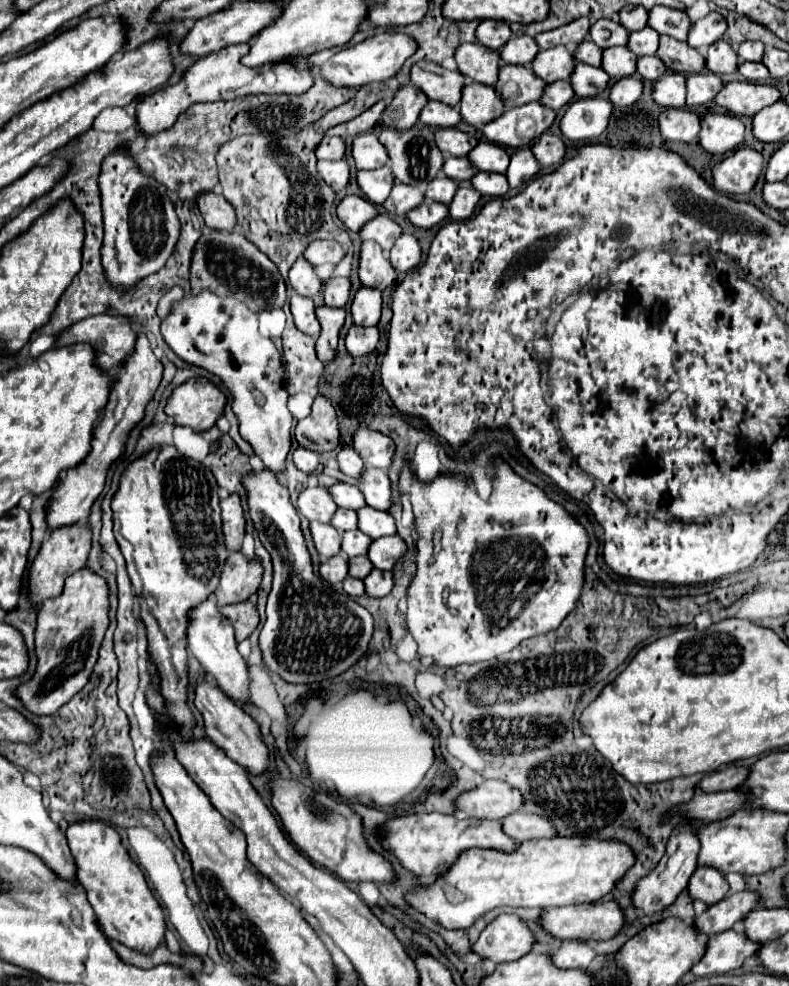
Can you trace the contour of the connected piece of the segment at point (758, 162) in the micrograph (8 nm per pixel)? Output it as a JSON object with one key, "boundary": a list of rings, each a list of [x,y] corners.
{"boundary":[[[739,148],[729,158],[713,166],[713,188],[723,194],[747,194],[763,166],[763,156],[751,148]]]}

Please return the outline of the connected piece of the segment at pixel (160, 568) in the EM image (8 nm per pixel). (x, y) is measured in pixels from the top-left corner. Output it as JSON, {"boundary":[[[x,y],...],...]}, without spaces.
{"boundary":[[[175,446],[153,448],[145,456],[133,460],[125,472],[121,474],[119,488],[111,502],[113,510],[113,532],[121,554],[127,562],[127,572],[135,588],[135,596],[141,604],[141,618],[147,628],[149,654],[161,672],[161,694],[165,696],[167,710],[171,710],[171,718],[179,722],[185,736],[193,734],[195,718],[189,710],[187,702],[187,612],[191,606],[203,602],[203,598],[211,596],[219,584],[219,574],[227,560],[227,550],[223,546],[221,532],[221,508],[217,496],[217,482],[213,472],[183,454],[177,452]]]}

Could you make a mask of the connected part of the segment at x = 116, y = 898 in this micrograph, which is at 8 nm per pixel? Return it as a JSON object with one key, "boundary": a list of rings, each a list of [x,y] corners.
{"boundary":[[[81,820],[65,832],[71,852],[75,852],[75,866],[79,868],[79,884],[85,888],[87,900],[95,910],[103,932],[137,952],[153,952],[165,942],[165,914],[153,898],[141,868],[131,860],[123,848],[115,828],[99,820]]]}

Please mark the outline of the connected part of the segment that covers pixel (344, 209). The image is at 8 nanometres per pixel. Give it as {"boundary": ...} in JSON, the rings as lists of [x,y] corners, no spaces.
{"boundary":[[[345,196],[339,204],[337,204],[337,218],[351,230],[351,232],[359,232],[363,228],[363,224],[367,224],[371,218],[375,218],[379,212],[377,208],[361,198],[361,196]]]}

